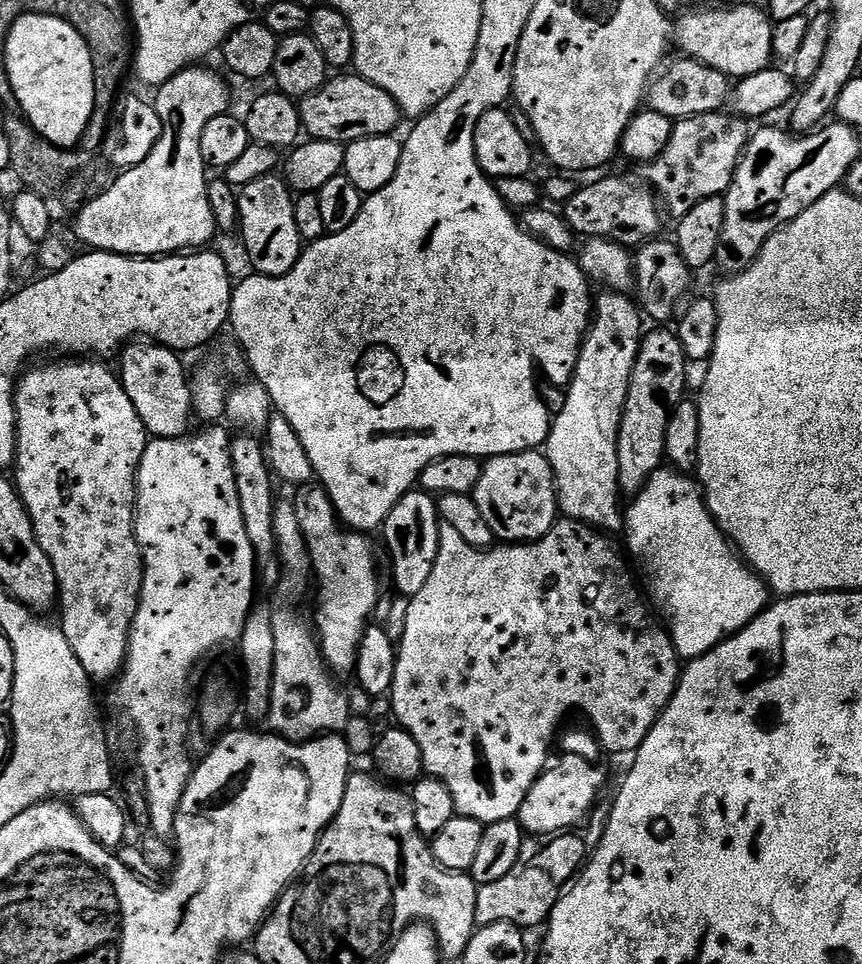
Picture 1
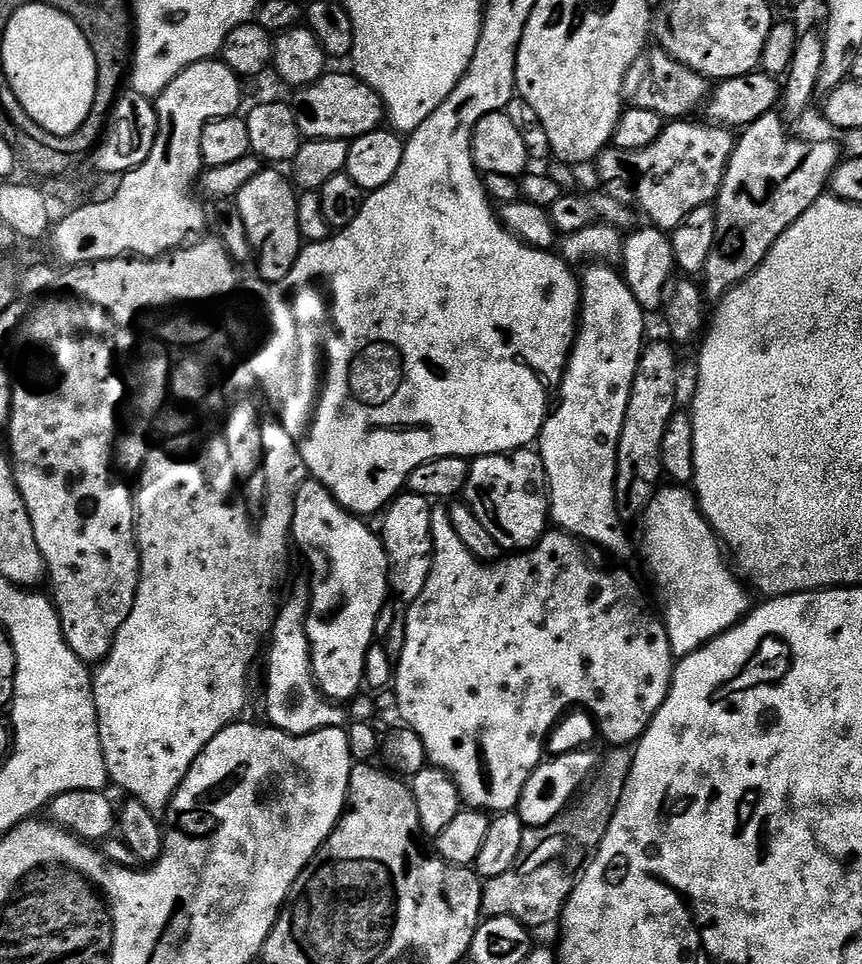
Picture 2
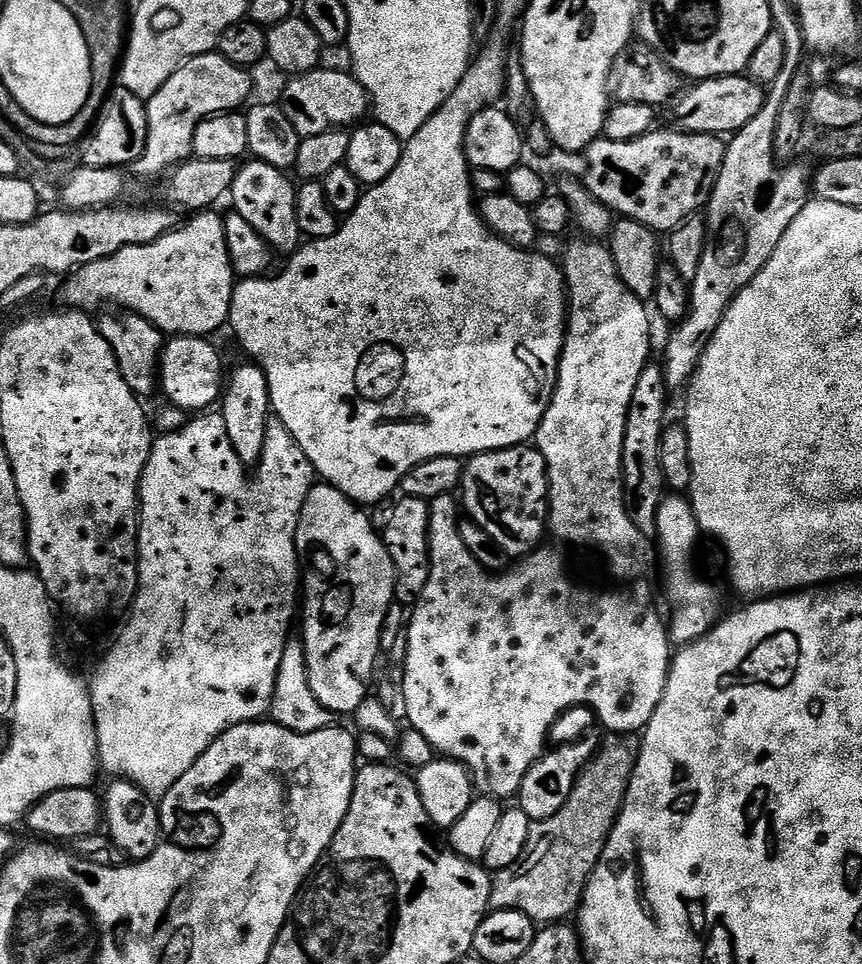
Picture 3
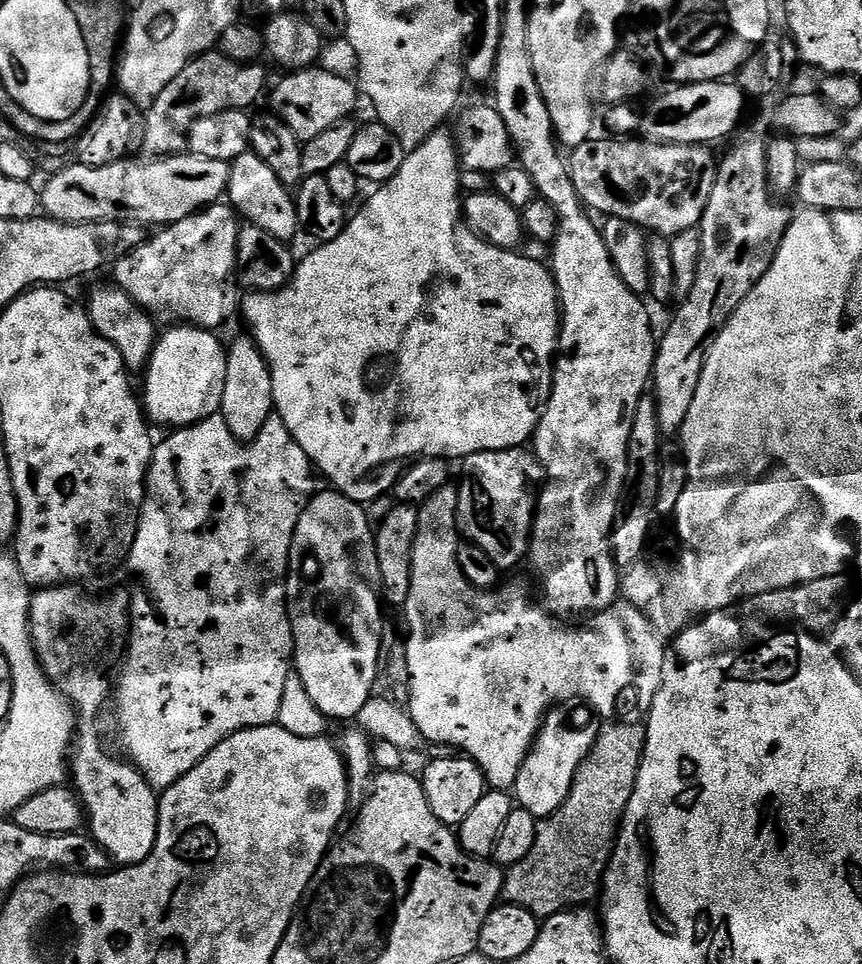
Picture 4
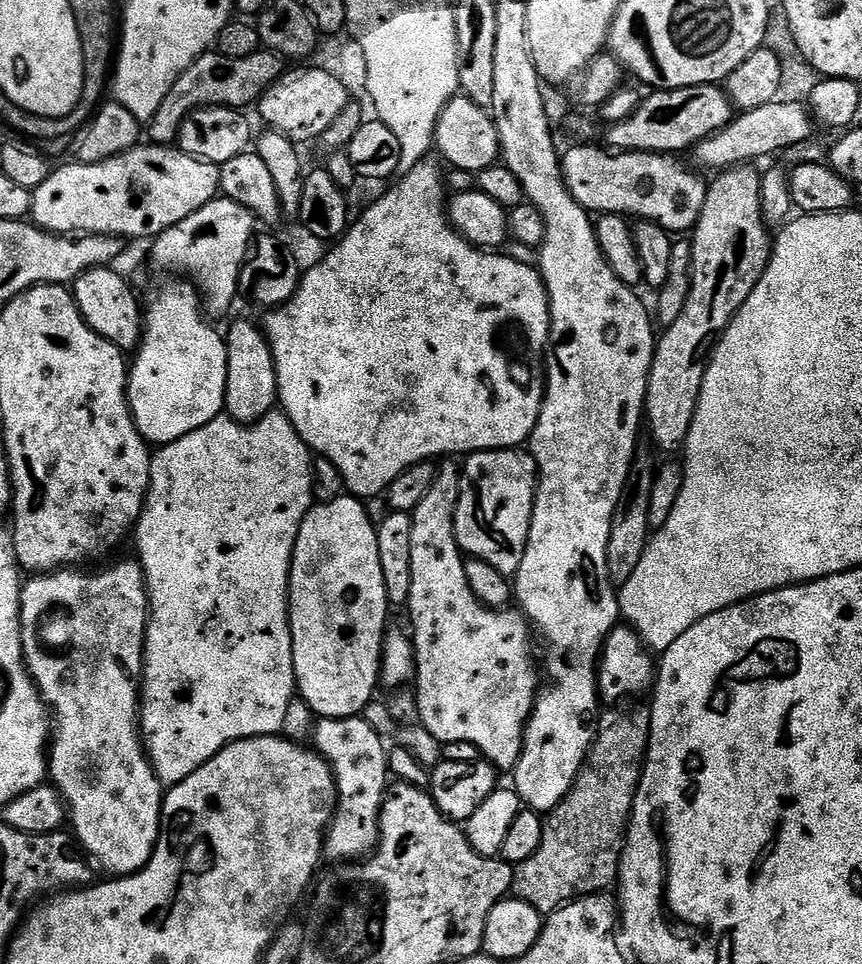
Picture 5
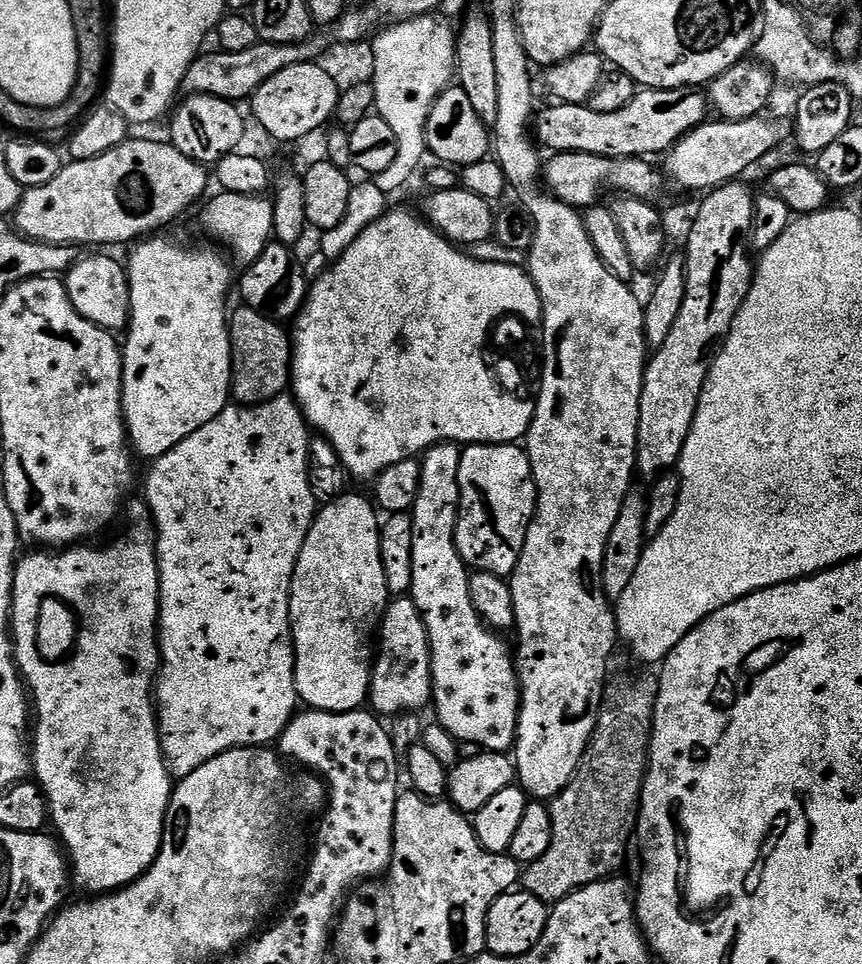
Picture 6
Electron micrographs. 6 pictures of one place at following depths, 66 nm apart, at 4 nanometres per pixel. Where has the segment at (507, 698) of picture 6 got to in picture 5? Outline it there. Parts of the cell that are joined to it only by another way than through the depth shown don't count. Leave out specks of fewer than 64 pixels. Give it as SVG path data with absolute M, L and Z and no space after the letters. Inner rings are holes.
M444 462L439 465L434 482L430 486L430 490L426 490L426 498L422 498L422 502L418 502L418 506L414 509L412 514L412 533L410 534L410 562L412 563L412 581L410 582L410 594L408 595L408 602L406 605L406 611L408 616L412 619L412 628L410 627L410 635L412 637L412 645L416 648L416 678L414 681L414 693L416 695L418 710L420 711L420 724L426 730L430 730L430 734L434 734L434 738L440 741L441 745L448 746L448 744L473 744L477 748L479 755L483 759L487 760L489 764L492 764L497 770L515 769L518 758L522 754L524 749L524 727L527 726L528 720L532 716L532 707L536 705L536 698L538 695L538 684L536 688L536 668L538 672L538 664L532 661L532 640L534 641L533 633L530 631L530 625L524 618L524 613L519 610L497 610L494 608L488 608L484 603L479 600L474 594L474 590L470 590L470 582L466 582L466 570L464 569L465 557L460 551L460 543L456 541L456 503L460 497L460 474L461 469L452 465L452 462Z

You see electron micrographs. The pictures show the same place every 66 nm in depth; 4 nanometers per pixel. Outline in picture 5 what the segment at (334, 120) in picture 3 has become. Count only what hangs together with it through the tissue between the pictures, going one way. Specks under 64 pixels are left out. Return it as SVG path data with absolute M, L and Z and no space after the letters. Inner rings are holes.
M296 66L285 71L264 91L258 101L260 116L273 132L280 132L297 145L303 146L307 140L319 141L321 134L342 114L342 110L350 103L350 93L346 86L331 74L313 66Z

